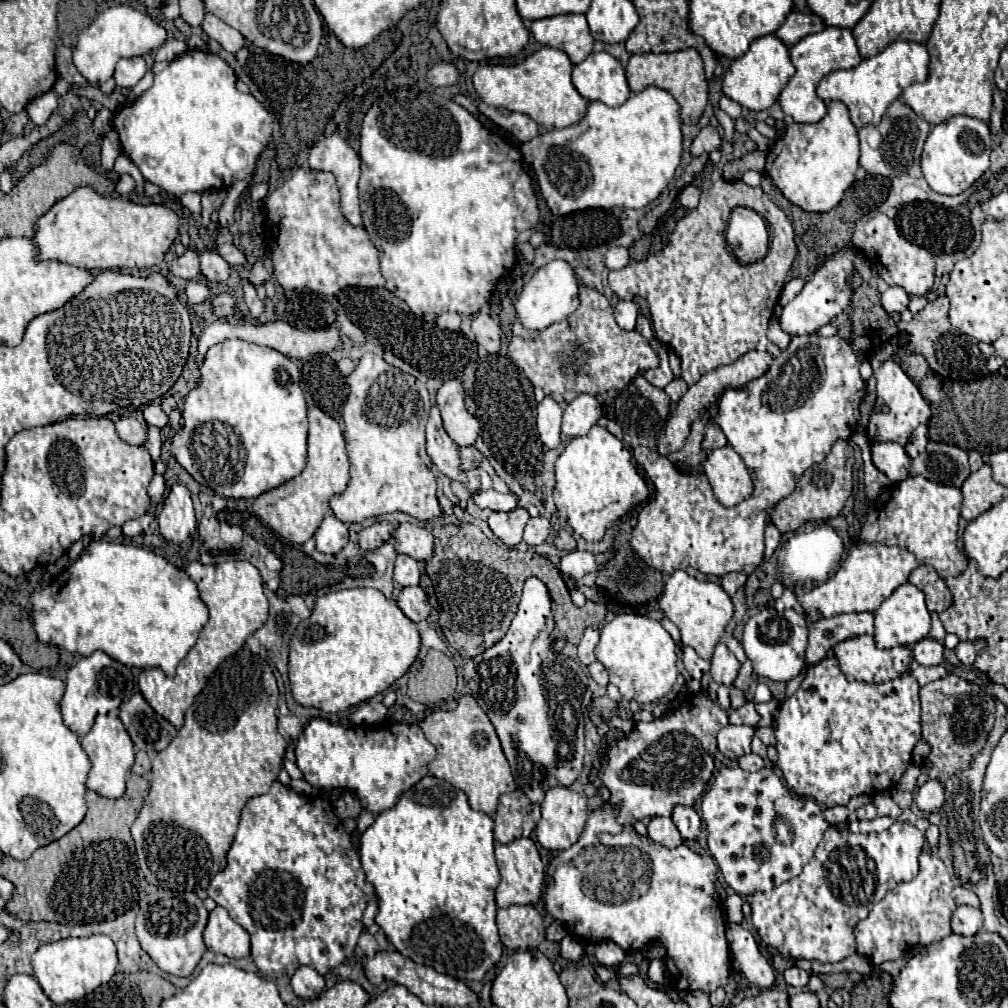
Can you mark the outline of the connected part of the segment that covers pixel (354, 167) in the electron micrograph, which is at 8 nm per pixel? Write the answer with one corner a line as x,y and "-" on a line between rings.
333,134
311,146
307,162
315,170
327,170
337,176
343,216
353,226
361,226
359,192
357,192
357,180
359,180
357,152
339,134

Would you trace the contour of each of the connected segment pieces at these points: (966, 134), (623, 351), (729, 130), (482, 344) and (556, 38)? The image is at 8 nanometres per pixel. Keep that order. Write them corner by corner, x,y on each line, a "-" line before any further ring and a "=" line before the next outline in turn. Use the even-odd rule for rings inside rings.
955,116
947,124
935,126
925,140
921,156
921,170
929,188
937,194
961,194
989,168
991,148
989,126
977,118
=
579,286
579,308
565,320
541,330
537,340
523,340
523,338
511,338
509,342
509,358
515,362
515,366
531,380
533,386
541,386
545,394
549,394
555,402
571,402
577,394
601,394
607,390
621,390
625,388
639,372
645,372
649,368
657,368
659,366
659,356
657,352
651,348
651,344
647,344
647,340
637,332
627,332
623,328
617,326
615,318
613,318
613,308
609,304
609,300
589,288
589,286
=
715,110
715,118
719,120
719,124
723,126
723,132
725,132
725,136
723,136
723,141
732,141
733,132
735,132
735,122
723,112
723,110
=
487,312
475,314
475,318
471,322
471,330
475,334
475,340
477,340
479,348
487,350
489,354
499,352
499,346
501,346
501,328
499,328
499,322
493,320
=
561,14
535,20
531,22
531,32
539,44
563,50
573,64
583,62
593,50
593,36
585,14

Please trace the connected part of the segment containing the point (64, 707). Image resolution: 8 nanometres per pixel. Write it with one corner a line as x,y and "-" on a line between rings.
97,650
93,652
91,656
87,658
81,658
69,672
67,672
67,688
65,688
65,694
63,694
63,700
61,700
61,714
63,714
63,722
65,726
75,732
77,736
85,736
91,726
93,726
93,720
97,716
97,696
99,696
99,688
97,688
97,672
101,668
119,668
119,704
123,702
123,698
127,694
131,694
135,682
133,682
133,674
127,666
123,666
121,662
109,658
105,652

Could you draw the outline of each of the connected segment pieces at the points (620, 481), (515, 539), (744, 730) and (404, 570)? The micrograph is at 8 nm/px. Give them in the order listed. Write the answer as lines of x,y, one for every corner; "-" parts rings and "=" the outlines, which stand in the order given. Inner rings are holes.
595,424
587,436
573,438
555,462
555,490
553,498
559,516
583,536
587,542
599,542
605,530
627,514
633,506
647,500
649,490
645,480
637,474
631,452
607,428
=
515,508
515,512
493,512
489,516
489,528
507,546
521,542
523,528
529,522
529,512
525,508
=
727,724
717,734
719,752
723,756
731,758
731,760
737,760
743,754
751,752
753,736
755,736
755,728
751,728
751,726
733,726
733,724
=
399,554
395,560
395,574
393,580
399,582
401,586
417,586
419,584
419,562
413,560
411,556

